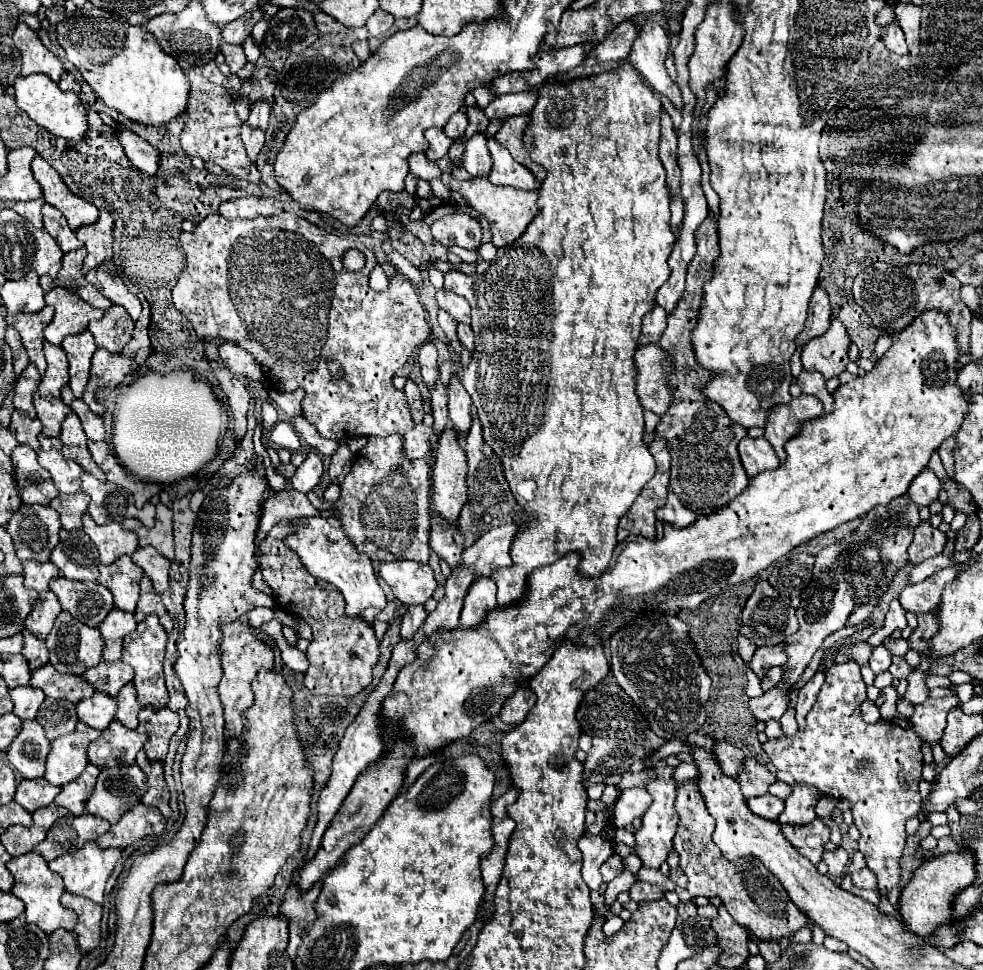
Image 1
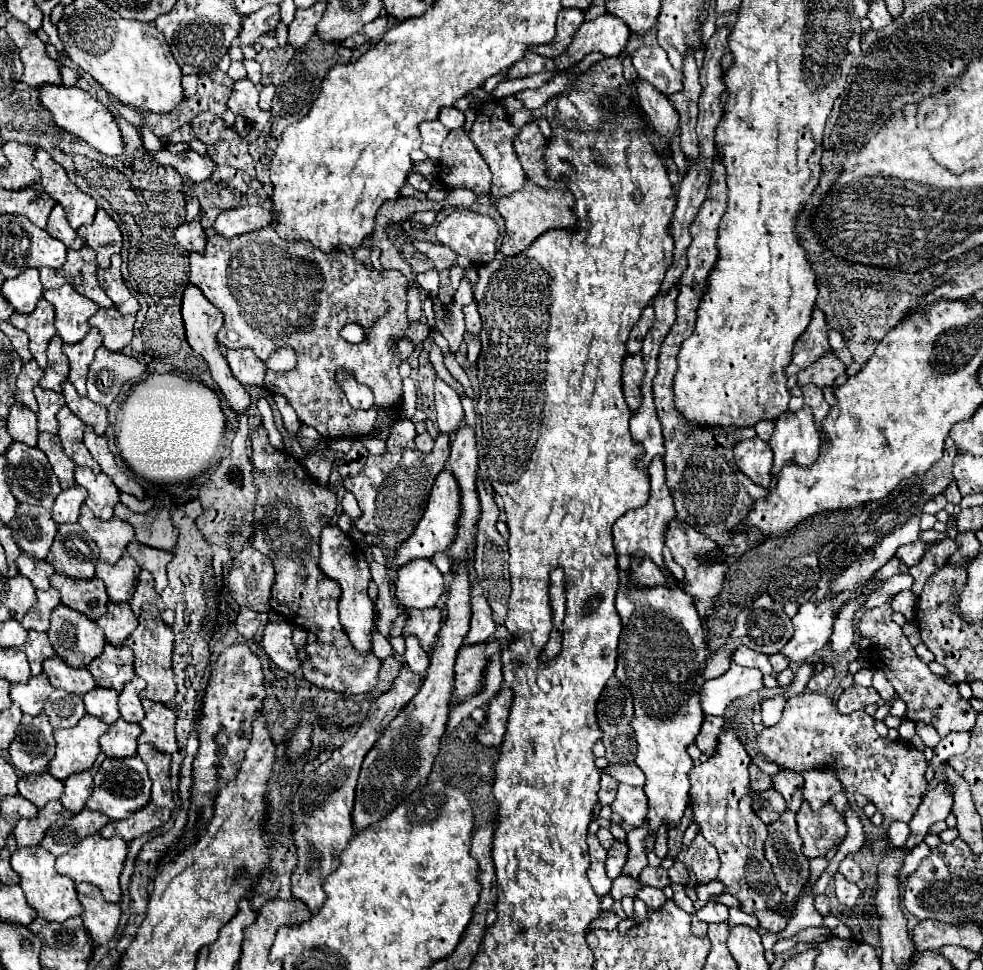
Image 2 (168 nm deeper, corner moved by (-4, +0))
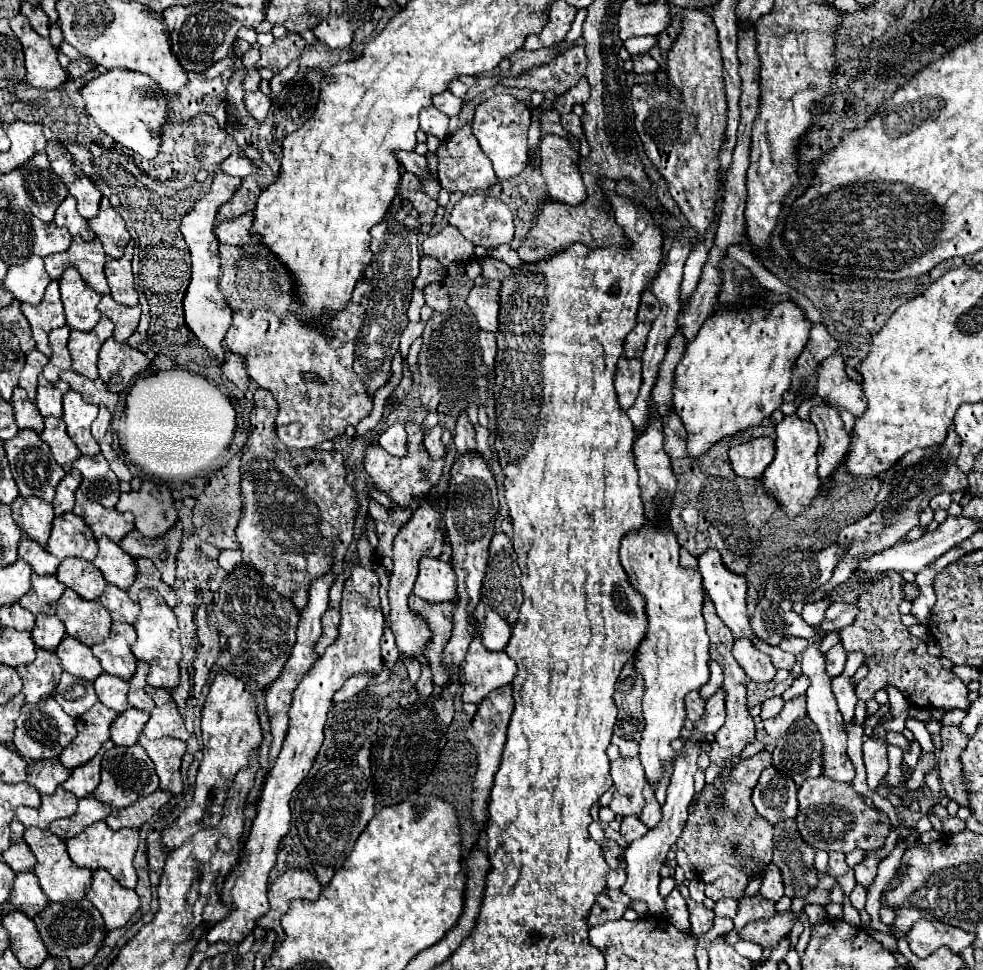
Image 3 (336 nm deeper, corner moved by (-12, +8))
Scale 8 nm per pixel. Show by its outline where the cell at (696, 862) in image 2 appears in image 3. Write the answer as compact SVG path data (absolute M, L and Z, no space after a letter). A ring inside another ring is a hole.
M764 750L752 758L744 758L726 780L716 778L712 786L706 786L698 794L698 802L690 810L690 818L676 840L676 846L688 854L688 860L694 864L698 878L706 884L706 896L714 902L726 896L742 898L750 880L748 874L736 868L736 860L732 860L734 842L742 844L742 860L758 858L766 864L772 860L772 826L760 818L751 800L760 772L770 764L770 754Z

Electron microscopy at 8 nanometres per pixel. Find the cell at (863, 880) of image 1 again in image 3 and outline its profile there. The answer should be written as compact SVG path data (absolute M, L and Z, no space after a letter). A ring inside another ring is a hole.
M830 852L830 860L828 860L828 874L838 878L844 876L848 872L848 864L846 864L846 854L844 852Z

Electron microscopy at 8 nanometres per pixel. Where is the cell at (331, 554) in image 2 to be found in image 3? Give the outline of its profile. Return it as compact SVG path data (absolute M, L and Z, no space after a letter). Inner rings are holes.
M350 562L350 578L344 582L344 594L340 602L340 626L338 626L338 638L332 646L326 648L326 652L320 656L320 660L312 666L312 670L302 678L298 688L294 690L294 702L288 710L290 726L288 734L284 738L282 750L274 762L274 768L266 776L266 784L258 802L258 812L252 822L250 834L244 842L242 858L234 866L234 870L228 874L224 888L222 888L222 900L232 906L230 916L224 922L218 922L206 936L208 944L226 942L230 948L236 948L240 942L246 940L248 934L254 932L258 916L264 916L268 912L268 874L272 866L276 864L276 850L282 836L286 836L290 828L290 796L296 790L296 786L306 778L320 746L324 740L324 724L330 700L336 690L344 686L344 682L352 674L360 672L376 672L382 670L382 654L380 654L380 638L382 638L382 610L380 610L380 598L378 598L378 576L374 570L366 570L358 562Z

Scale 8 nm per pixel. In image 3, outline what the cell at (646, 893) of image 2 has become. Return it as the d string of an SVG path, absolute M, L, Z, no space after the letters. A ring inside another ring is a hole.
M672 890L664 902L666 902L666 912L668 912L668 918L672 920L672 924L676 928L686 930L690 926L690 920L688 920L690 914L688 914L688 908L686 908L682 894L678 890Z

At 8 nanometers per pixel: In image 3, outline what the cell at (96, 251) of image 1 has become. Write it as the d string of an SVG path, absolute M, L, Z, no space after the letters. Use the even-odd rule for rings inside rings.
M106 196L100 202L100 214L96 218L90 218L88 226L104 244L108 258L120 258L124 254L124 248L130 242L130 234L124 226L122 216L112 208Z

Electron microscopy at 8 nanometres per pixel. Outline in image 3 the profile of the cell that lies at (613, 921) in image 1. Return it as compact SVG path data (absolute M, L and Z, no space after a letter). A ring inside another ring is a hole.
M610 888L604 890L598 896L594 908L590 910L588 924L590 926L600 926L600 924L604 924L608 920L622 918L624 912L626 912L626 908L630 906L630 902L632 900L628 896L624 896L624 892L620 892L620 890L610 890Z

